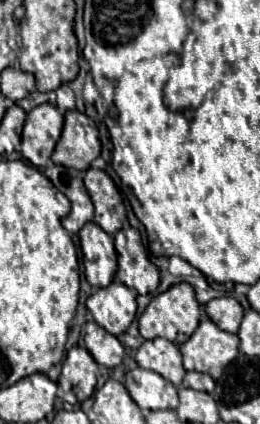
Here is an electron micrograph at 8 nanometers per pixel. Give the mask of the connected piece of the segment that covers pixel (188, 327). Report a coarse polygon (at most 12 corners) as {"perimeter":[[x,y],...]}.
{"perimeter":[[187,282],[171,286],[139,316],[145,340],[181,346],[195,332],[201,306]]}

